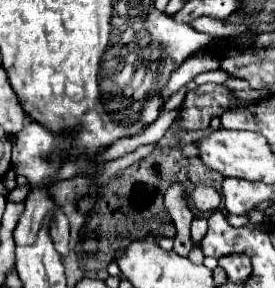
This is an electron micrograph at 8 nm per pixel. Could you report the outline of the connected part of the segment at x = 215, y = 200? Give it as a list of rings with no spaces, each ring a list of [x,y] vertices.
[[[196,186],[189,192],[187,198],[191,200],[191,204],[189,204],[191,210],[203,212],[203,214],[213,212],[213,210],[217,210],[221,206],[221,196],[217,194],[214,188],[209,186]]]

